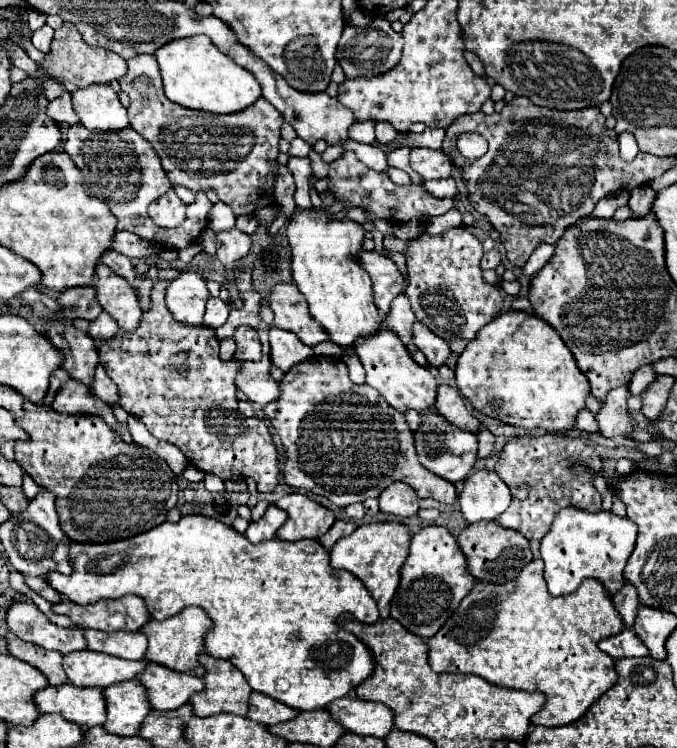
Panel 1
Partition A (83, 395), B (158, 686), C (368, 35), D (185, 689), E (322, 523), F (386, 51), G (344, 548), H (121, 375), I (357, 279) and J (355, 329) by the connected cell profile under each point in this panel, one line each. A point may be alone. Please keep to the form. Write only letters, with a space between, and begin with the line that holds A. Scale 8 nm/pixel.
A
B D
C F
E
G
H
I J

